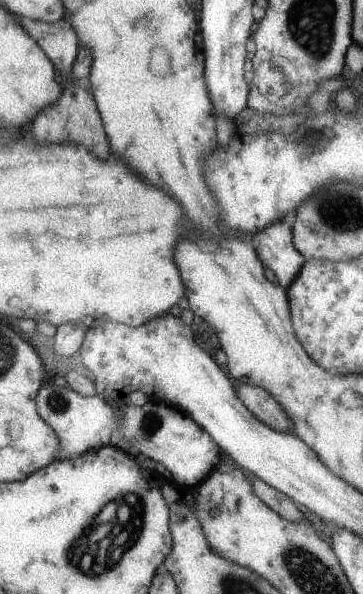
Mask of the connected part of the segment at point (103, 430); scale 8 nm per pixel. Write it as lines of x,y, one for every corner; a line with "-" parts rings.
43,385
35,397
36,413
46,422
57,439
57,449
53,453
55,460
71,460
81,453
98,449
109,444
110,433
117,429
117,407
103,401
97,396
84,397
67,387
57,385

